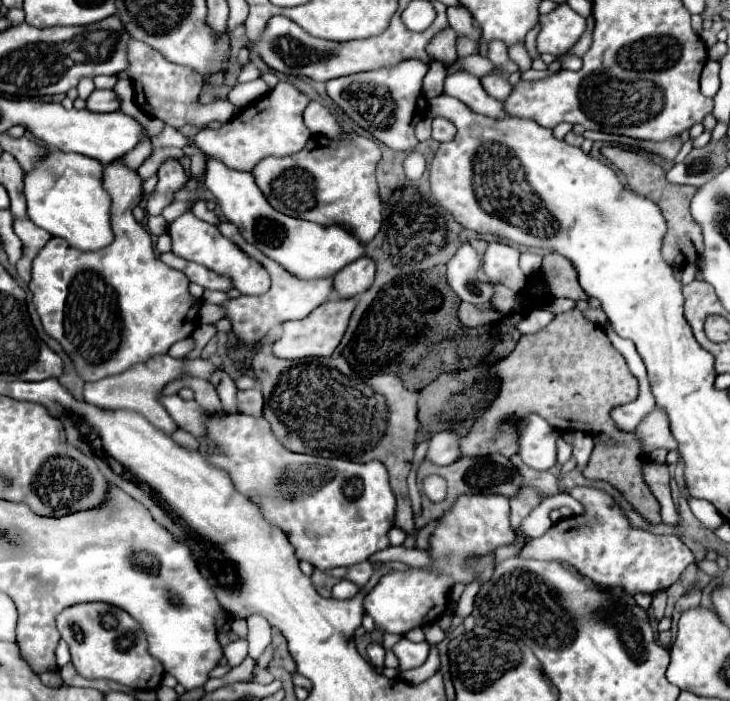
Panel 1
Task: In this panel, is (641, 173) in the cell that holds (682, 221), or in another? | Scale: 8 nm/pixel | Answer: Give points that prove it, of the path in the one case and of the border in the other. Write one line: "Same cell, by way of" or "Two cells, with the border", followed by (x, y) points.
Same cell, by way of (668, 192)

